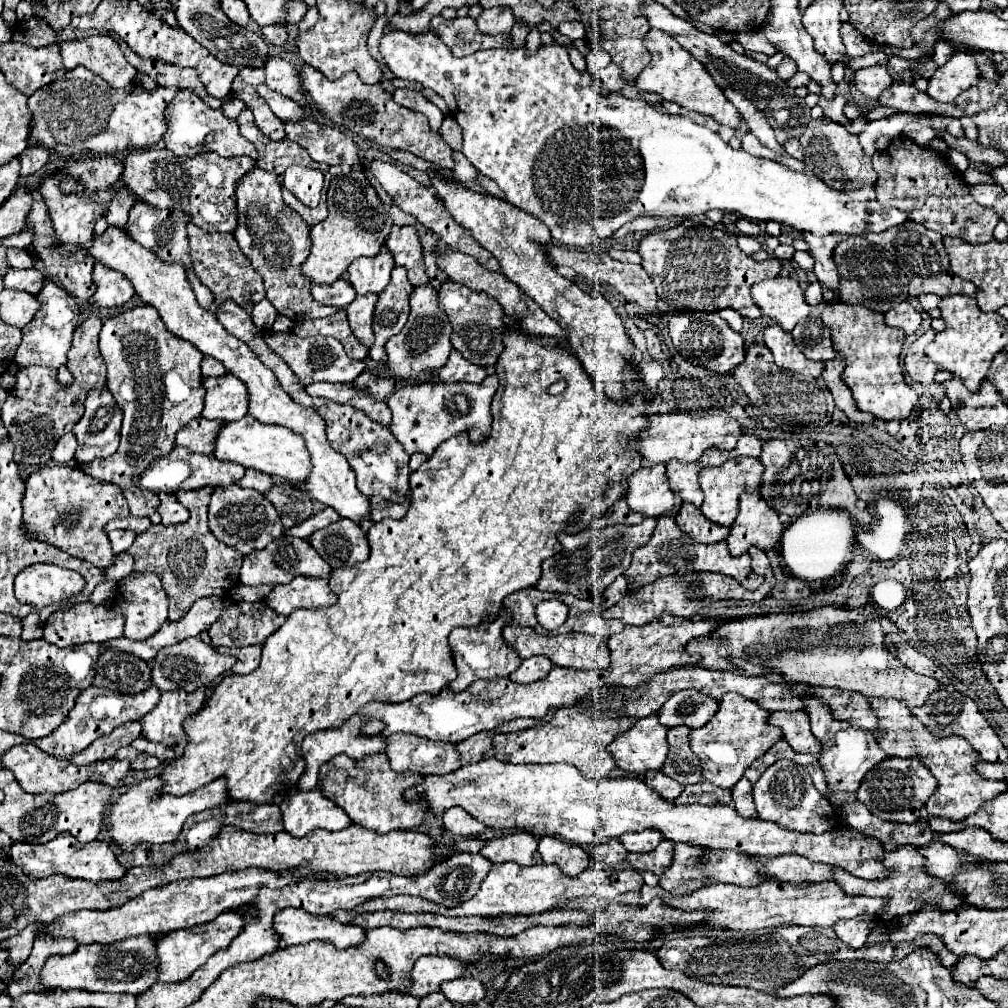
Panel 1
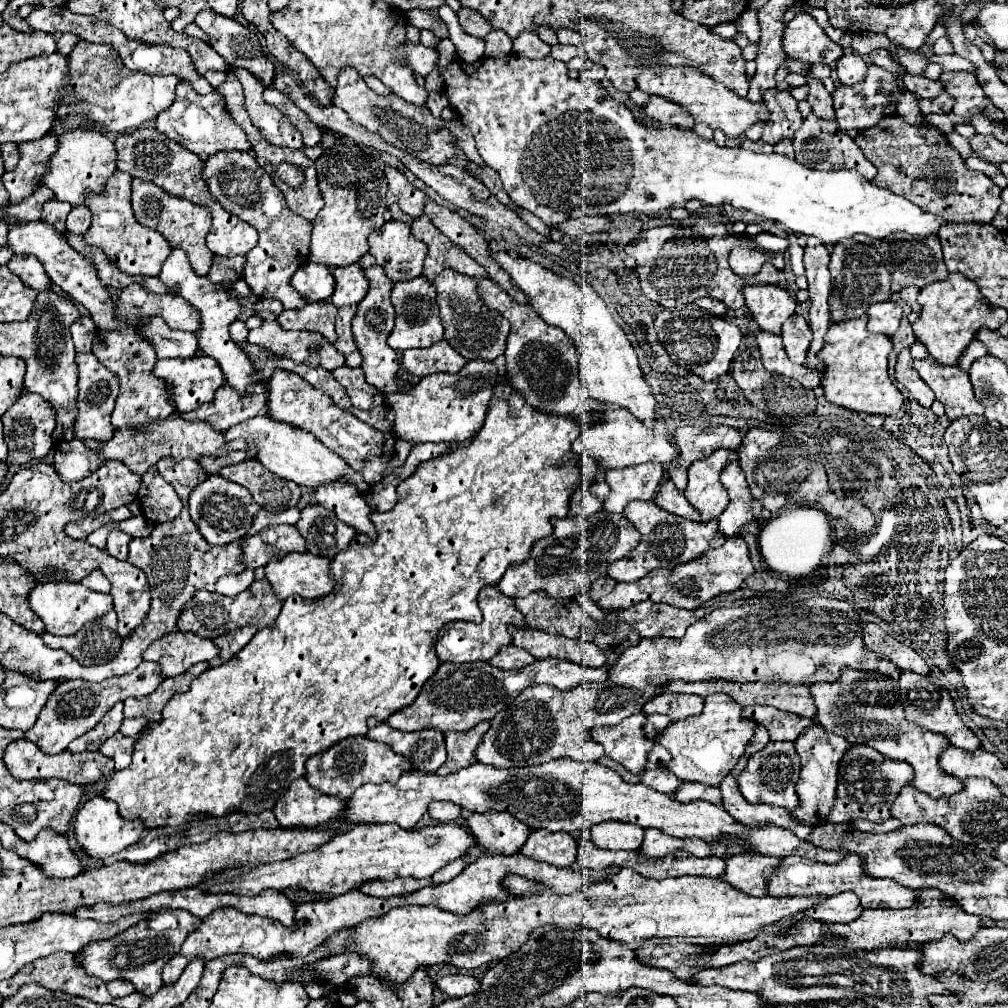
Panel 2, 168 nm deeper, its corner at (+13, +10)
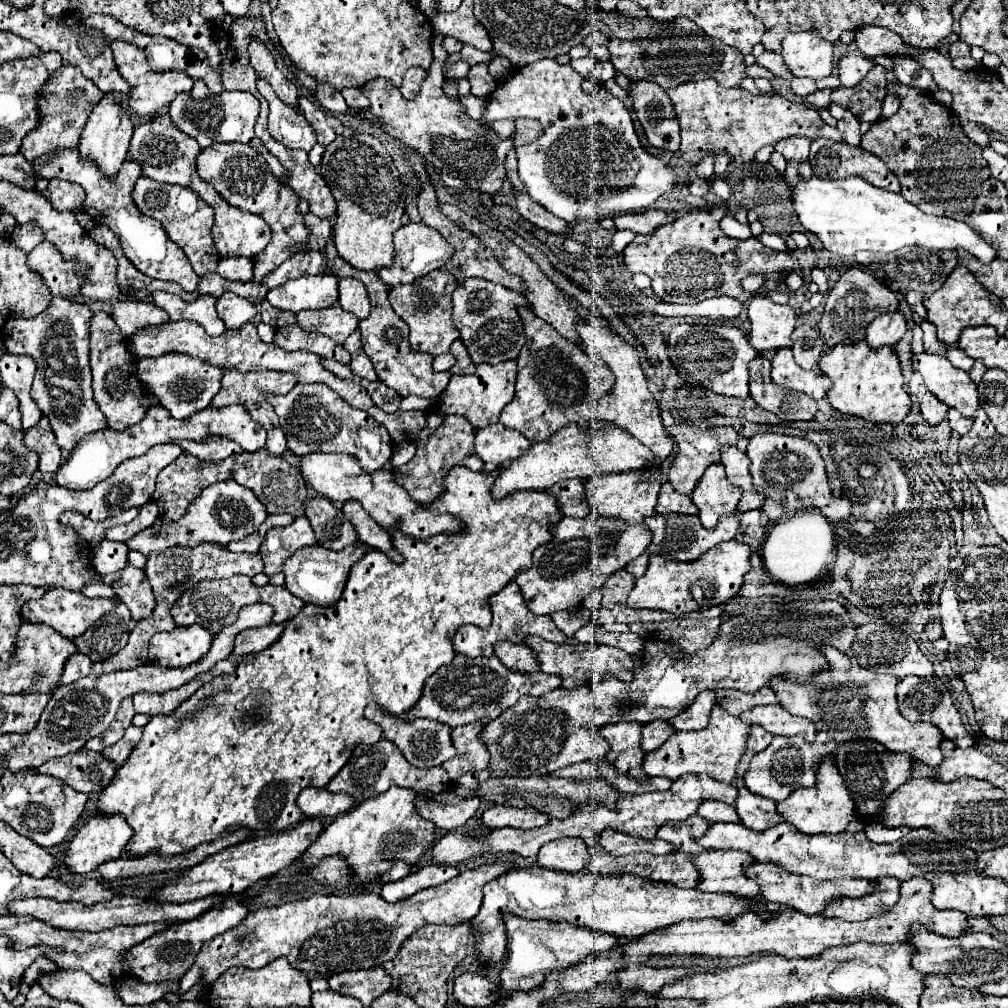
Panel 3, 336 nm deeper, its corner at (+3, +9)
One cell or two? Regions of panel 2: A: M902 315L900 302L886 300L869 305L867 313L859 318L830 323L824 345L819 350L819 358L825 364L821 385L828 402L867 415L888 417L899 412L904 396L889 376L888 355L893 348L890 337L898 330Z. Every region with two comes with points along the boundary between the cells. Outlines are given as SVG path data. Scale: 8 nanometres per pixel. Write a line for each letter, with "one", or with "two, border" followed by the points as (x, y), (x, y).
A: two, border (867, 313), (866, 328), (871, 332), (883, 333), (889, 337)

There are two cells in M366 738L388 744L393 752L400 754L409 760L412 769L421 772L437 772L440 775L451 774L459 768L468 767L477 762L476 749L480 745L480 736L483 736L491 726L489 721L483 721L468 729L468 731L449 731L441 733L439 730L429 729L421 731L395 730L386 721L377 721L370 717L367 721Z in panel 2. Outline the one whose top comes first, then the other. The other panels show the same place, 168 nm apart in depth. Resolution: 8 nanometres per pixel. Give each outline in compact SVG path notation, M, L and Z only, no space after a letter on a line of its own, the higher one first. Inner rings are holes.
M370 717L366 738L388 744L393 752L409 760L412 769L421 772L437 772L447 760L443 733L429 729L421 731L395 730L386 721Z
M483 721L468 729L468 731L449 731L443 733L447 760L437 773L451 774L459 768L468 767L477 762L476 749L480 745L480 736L483 736L491 726L489 721Z

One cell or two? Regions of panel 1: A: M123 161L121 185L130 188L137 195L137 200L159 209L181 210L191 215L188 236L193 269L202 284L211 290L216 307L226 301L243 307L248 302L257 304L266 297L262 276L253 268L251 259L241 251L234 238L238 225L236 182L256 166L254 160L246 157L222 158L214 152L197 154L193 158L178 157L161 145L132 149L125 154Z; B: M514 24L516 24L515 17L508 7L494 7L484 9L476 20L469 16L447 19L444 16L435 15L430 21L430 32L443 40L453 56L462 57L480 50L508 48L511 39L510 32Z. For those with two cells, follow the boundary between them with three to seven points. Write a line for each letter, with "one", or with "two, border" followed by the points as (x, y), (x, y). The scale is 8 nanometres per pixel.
A: two, border (192, 223), (211, 232), (224, 231), (233, 233)
B: two, border (476, 20), (476, 27), (490, 36), (504, 33), (509, 34)

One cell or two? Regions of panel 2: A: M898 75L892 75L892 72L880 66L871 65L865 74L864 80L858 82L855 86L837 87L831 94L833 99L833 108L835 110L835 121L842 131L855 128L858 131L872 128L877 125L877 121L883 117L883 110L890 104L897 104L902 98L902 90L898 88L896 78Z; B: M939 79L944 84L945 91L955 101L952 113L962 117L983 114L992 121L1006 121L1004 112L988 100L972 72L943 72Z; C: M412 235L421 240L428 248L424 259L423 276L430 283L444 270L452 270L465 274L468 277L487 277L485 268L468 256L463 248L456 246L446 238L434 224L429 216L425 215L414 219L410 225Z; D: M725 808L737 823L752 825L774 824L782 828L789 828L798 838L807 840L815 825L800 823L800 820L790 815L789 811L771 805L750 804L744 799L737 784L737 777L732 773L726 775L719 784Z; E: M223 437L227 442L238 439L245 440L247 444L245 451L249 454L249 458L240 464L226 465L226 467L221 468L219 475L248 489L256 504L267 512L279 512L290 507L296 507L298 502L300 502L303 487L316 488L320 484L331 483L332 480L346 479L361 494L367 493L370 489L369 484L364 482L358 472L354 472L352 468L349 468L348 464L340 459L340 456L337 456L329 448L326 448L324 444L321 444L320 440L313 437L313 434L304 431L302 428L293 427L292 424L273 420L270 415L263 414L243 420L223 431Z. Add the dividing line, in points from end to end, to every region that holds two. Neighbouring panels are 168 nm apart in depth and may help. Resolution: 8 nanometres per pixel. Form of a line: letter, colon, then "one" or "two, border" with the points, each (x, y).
A: one
B: one
C: one
D: one
E: two, border (249, 456), (255, 457), (279, 477), (295, 481), (301, 488)

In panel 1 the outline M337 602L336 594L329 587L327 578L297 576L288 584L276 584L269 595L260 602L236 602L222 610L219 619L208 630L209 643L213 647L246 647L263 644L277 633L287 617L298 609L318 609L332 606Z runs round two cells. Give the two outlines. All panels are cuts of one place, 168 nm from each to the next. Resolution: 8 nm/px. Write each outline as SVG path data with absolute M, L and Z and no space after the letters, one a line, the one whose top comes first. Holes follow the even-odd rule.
M297 576L288 584L276 584L275 588L270 591L269 595L264 598L265 604L270 606L273 611L282 616L289 615L298 609L318 609L332 606L337 602L336 594L329 587L327 578L314 578L310 576Z
M232 601L231 606L222 610L219 619L208 630L209 643L213 647L246 647L252 644L263 644L270 636L277 633L283 626L287 617L277 614L265 601L258 602L236 602Z

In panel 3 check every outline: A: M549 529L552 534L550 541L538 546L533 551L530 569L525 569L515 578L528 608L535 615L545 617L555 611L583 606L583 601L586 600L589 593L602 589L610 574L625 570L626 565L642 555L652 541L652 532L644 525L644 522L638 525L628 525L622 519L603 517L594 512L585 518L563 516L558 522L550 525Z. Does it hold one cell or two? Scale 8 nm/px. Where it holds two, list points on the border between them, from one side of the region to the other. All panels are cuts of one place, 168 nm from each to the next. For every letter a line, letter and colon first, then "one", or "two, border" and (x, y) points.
A: one

